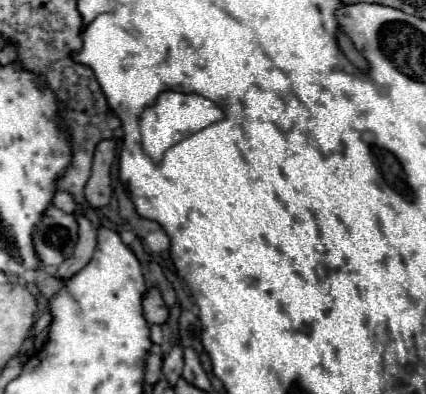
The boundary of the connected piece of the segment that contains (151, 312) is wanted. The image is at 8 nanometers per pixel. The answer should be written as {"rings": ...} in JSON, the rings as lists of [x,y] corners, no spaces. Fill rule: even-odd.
{"rings":[[[149,288],[143,298],[143,310],[149,324],[165,324],[169,318],[169,308],[165,306],[161,292],[157,288]]]}

